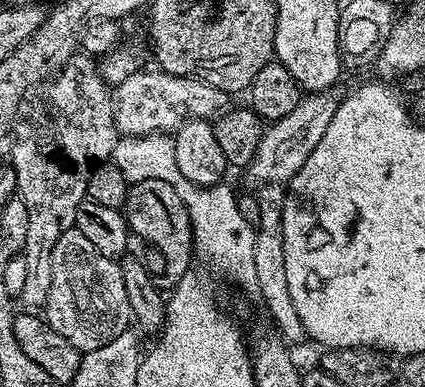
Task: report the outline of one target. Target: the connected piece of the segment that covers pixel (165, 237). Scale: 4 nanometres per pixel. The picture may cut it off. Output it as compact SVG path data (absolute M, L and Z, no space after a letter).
M142 181L133 183L128 189L128 197L124 203L124 218L128 222L131 235L141 236L147 247L157 248L166 262L164 276L175 282L189 275L194 257L194 241L192 239L192 223L183 199L174 192L173 186L166 181Z

